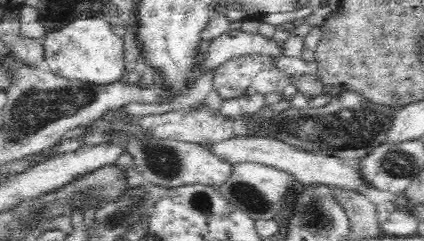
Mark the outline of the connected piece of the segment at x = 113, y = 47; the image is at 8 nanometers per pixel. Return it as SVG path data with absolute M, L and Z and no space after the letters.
M84 17L74 19L72 23L66 23L58 31L48 33L42 39L43 59L48 63L50 72L56 77L73 82L82 82L92 85L108 85L121 80L127 73L125 69L125 55L123 52L122 37L112 31L112 25L102 18Z

